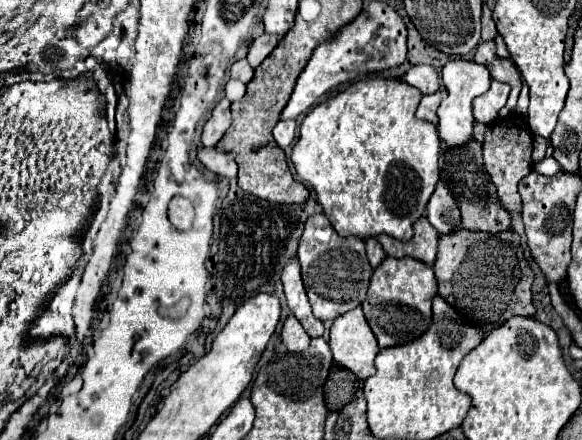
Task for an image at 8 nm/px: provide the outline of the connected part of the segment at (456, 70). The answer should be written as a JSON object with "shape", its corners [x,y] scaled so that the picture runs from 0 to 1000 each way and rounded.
{"shape":[[[785,132],[785,136],[771,136],[761,150],[761,191],[768,200],[768,227],[758,232],[754,241],[754,314],[765,323],[765,332],[782,332],[782,327],[796,327],[792,318],[806,318],[813,309],[813,259],[809,259],[809,232],[816,218],[826,218],[830,209],[840,205],[844,195],[844,168],[840,155],[833,145],[823,145],[816,136],[799,136],[799,132]]]}

